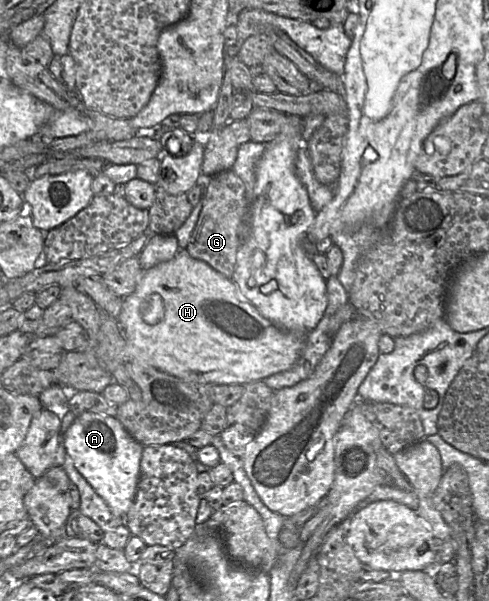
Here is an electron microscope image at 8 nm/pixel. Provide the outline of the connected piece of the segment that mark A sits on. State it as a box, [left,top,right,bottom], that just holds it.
[63,412,144,517]

